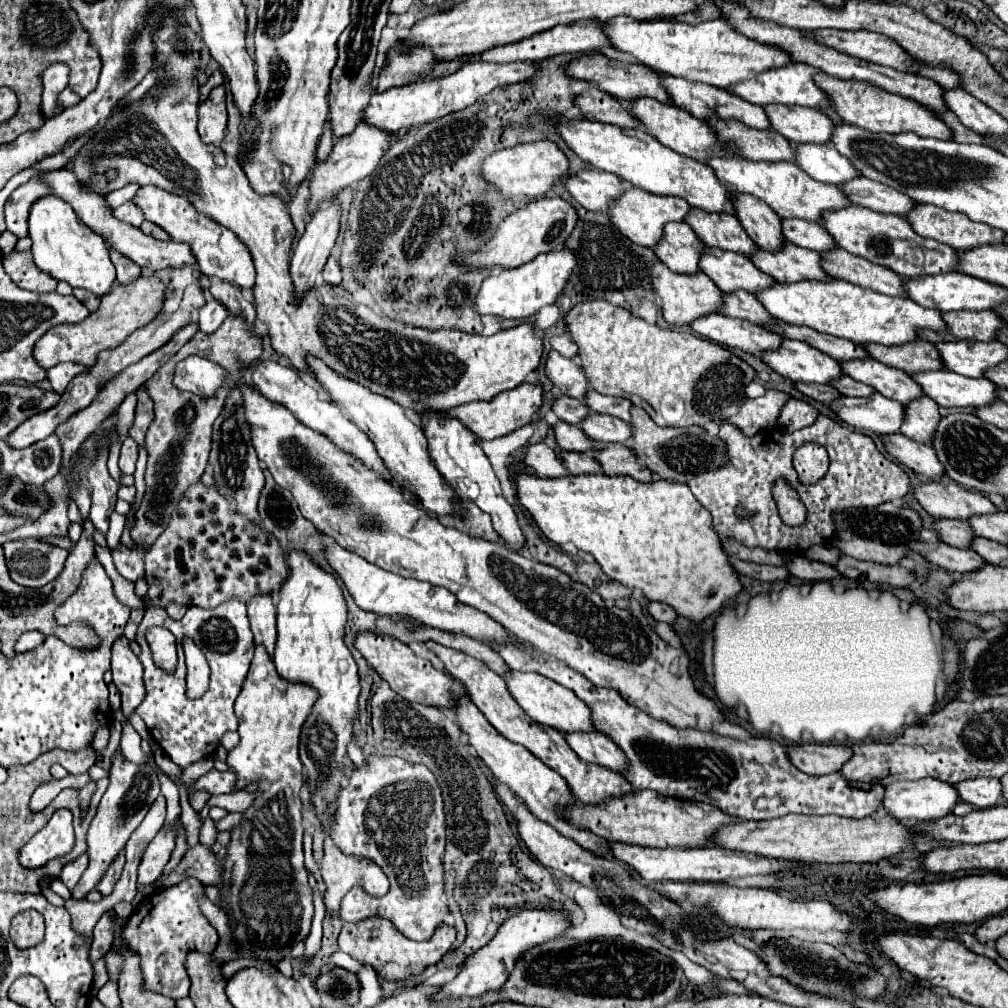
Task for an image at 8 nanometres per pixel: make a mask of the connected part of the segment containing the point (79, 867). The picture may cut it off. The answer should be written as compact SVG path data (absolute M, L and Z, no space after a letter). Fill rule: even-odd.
M81 854L77 860L73 860L73 862L69 862L63 870L61 870L61 882L69 888L69 890L73 890L75 888L75 882L81 878L81 874L85 872L85 866L87 866L87 854Z

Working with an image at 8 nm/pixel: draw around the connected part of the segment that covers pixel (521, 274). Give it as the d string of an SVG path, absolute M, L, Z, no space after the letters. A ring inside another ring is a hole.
M567 246L549 250L541 256L537 256L533 262L527 262L525 266L517 266L513 270L499 268L483 280L477 300L475 300L475 306L477 306L479 314L495 314L499 318L525 320L531 314L539 312L545 304L551 304L559 298L559 294L567 286L569 278L573 276L575 268L577 268L577 256Z

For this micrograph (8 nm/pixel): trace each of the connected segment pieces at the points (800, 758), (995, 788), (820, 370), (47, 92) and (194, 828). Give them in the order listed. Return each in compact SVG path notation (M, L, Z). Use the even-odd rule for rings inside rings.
M795 744L787 746L787 756L793 766L811 776L837 772L849 760L849 746L833 744Z
M975 778L969 782L959 782L955 788L959 790L961 800L973 804L975 808L997 806L1003 798L1003 786L999 778Z
M783 340L779 350L763 354L763 362L793 382L831 384L845 372L841 364L821 350L799 340Z
M53 64L43 74L43 86L45 86L45 90L43 90L43 114L47 118L61 112L57 98L59 98L61 90L67 88L67 74L69 74L69 70L65 64Z
M189 804L181 806L181 820L187 828L187 844L189 844L189 848L193 848L195 844L199 844L199 830L201 830L203 822L201 822L199 814Z

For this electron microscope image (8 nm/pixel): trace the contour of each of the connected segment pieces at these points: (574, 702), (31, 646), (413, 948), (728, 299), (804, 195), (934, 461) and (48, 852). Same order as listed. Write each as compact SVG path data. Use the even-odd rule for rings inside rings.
M511 672L511 674L507 674L505 682L507 682L507 688L513 694L513 698L519 702L519 706L535 722L551 726L551 728L557 728L563 734L571 734L571 732L591 734L591 732L597 732L597 728L593 724L591 708L581 698L577 698L577 694L573 694L573 690L567 690L565 686L561 686L561 684L541 676L537 672L525 672L525 674Z
M25 632L25 634L17 640L17 652L35 650L35 648L41 646L43 642L45 642L45 634L41 634L41 632Z
M369 918L369 922L359 922L359 924L343 924L341 934L339 934L339 948L359 960L361 964L373 966L373 970L389 980L389 982L401 982L413 976L419 976L425 968L431 964L437 964L451 948L455 942L455 928L445 924L429 942L413 942L405 938L391 922L385 922L383 918Z
M741 290L739 292L731 292L731 294L725 294L725 306L719 312L725 314L725 316L731 316L731 318L753 322L757 326L765 326L765 324L777 322L765 310L765 306L755 298L755 294L741 292Z
M711 158L709 166L715 170L717 178L731 186L733 190L741 194L751 194L761 198L765 204L769 204L779 218L799 218L807 222L821 222L823 212L841 210L845 206L851 206L851 200L845 196L845 192L839 186L829 186L823 182L817 182L809 178L797 164L793 162L753 162L743 158Z
M891 434L891 436L881 436L887 452L893 454L903 466L911 468L915 474L929 478L929 480L941 480L945 476L945 468L937 458L937 452L931 444L917 444L903 434Z
M67 809L57 810L21 850L19 862L25 868L39 868L53 858L61 858L71 852L75 842L73 816Z

